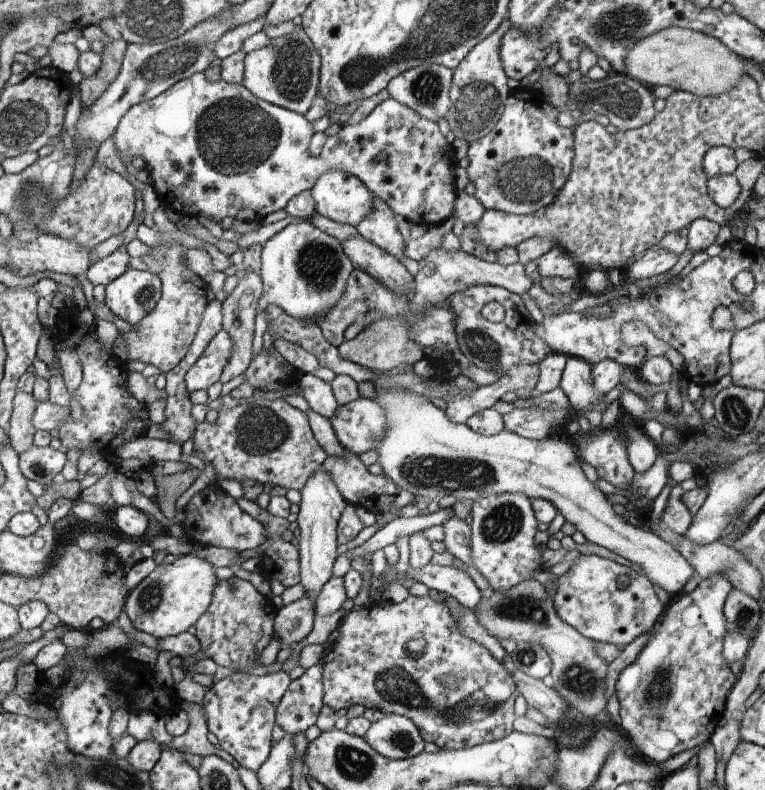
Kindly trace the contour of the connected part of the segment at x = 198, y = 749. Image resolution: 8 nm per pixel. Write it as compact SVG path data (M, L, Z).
M180 702L179 710L185 711L189 717L188 730L181 736L174 736L168 744L161 744L161 752L163 748L174 748L178 752L191 753L198 756L207 756L216 754L217 746L209 742L207 738L208 727L204 719L204 712L200 703Z

